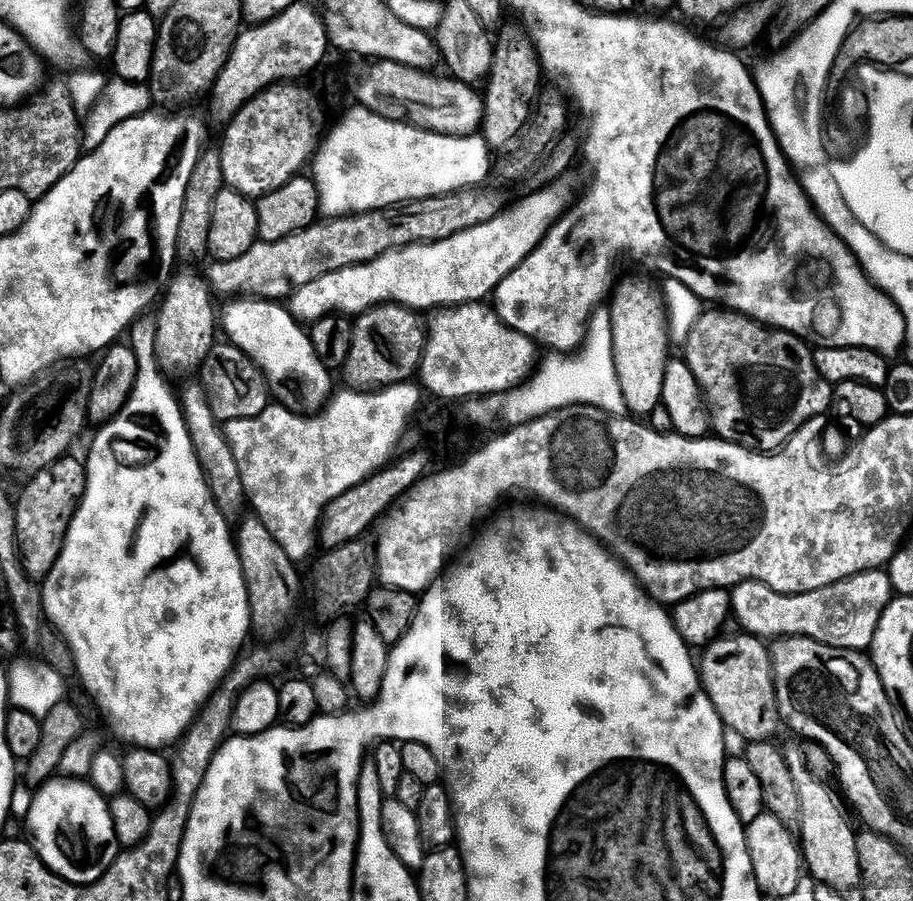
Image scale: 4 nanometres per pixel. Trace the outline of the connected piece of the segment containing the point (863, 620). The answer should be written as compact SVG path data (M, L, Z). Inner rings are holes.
M887 571L863 572L857 576L846 578L842 582L834 582L822 590L810 590L802 594L784 596L780 592L770 590L770 586L760 584L757 580L747 580L745 584L737 584L731 589L732 616L741 624L745 633L761 638L783 638L786 636L805 636L811 640L822 642L835 648L850 648L853 650L871 649L872 639L876 633L878 622L888 605L894 599L892 578Z

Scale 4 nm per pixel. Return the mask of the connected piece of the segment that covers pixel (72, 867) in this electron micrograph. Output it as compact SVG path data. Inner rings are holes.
M52 778L35 794L37 796L32 800L32 809L28 812L28 828L32 831L31 843L46 867L72 884L93 884L102 878L118 855L112 821L114 812L106 797L91 783L80 778Z

